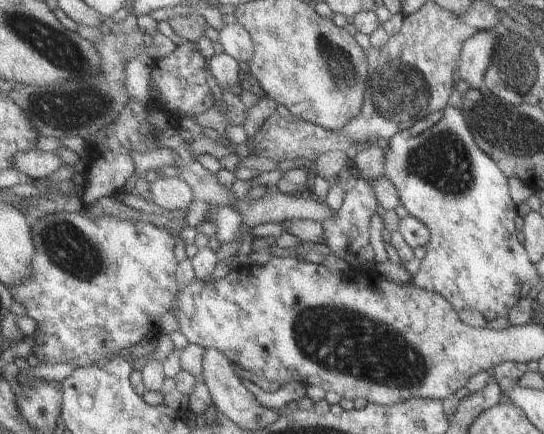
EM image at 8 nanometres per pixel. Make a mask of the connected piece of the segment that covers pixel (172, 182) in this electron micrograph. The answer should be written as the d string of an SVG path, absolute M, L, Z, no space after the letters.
M180 175L161 177L156 182L150 183L150 188L153 201L171 210L191 207L196 199L195 190Z

